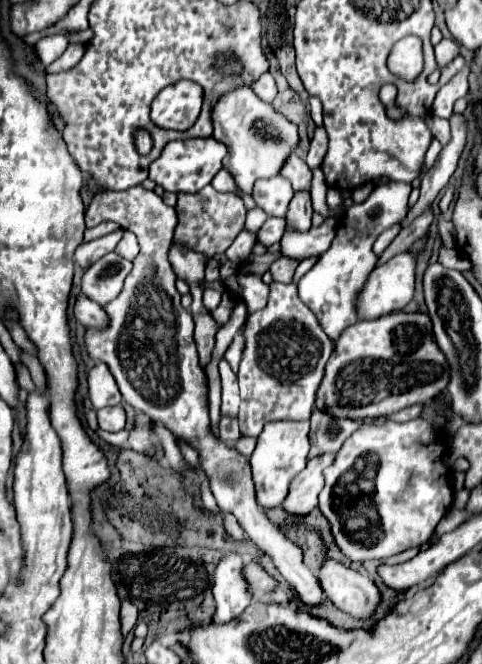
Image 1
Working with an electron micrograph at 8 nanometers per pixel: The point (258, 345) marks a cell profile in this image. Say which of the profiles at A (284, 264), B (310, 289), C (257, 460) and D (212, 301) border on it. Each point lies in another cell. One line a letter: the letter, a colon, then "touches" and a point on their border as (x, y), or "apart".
A: touches (282, 282)
B: touches (313, 313)
C: touches (281, 421)
D: apart

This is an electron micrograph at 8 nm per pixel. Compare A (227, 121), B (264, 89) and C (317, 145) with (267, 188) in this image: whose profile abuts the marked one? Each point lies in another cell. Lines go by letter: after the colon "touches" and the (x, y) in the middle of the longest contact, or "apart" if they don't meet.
A: touches (260, 178)
B: apart
C: apart

